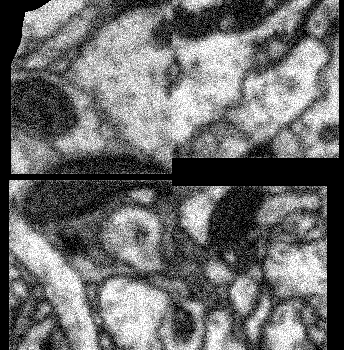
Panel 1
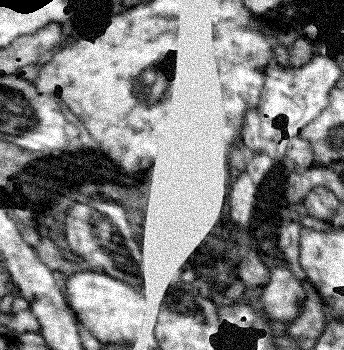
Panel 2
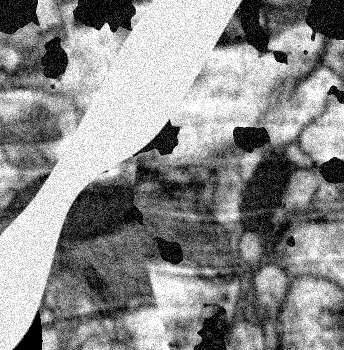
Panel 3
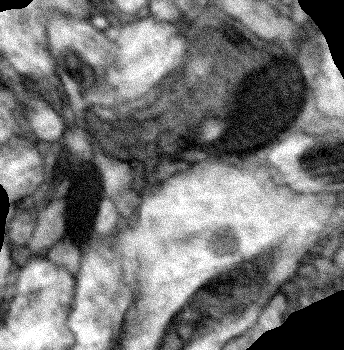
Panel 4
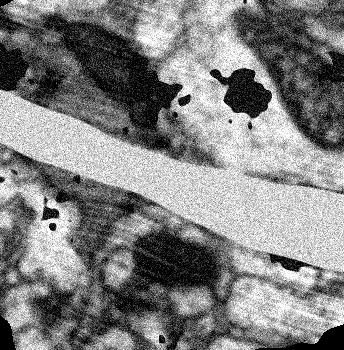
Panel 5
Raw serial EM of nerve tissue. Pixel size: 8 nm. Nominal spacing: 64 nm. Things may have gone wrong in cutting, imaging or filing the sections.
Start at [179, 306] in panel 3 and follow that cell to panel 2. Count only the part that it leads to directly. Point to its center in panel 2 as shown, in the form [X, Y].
[111, 310]

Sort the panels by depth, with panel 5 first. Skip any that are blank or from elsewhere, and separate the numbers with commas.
5, 3, 4, 1, 2

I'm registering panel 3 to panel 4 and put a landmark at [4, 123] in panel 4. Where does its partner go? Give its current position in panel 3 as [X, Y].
[303, 294]

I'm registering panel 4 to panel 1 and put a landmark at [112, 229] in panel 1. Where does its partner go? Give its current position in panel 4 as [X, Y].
[216, 68]

